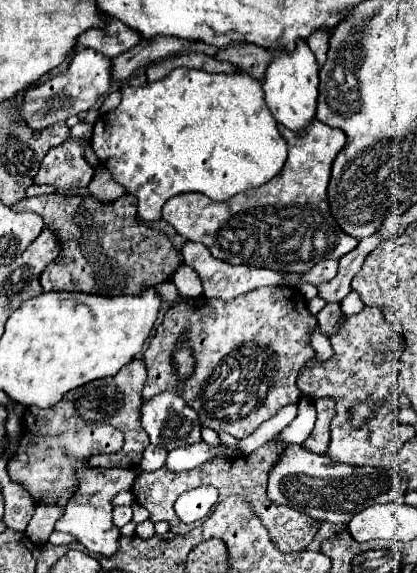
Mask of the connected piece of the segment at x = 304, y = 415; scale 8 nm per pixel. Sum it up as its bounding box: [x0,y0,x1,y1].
[271,396,315,444]

